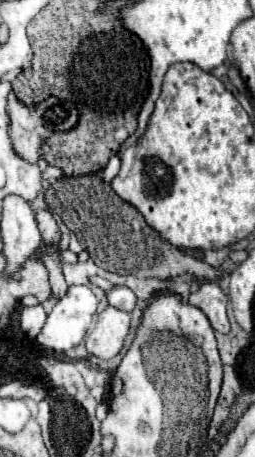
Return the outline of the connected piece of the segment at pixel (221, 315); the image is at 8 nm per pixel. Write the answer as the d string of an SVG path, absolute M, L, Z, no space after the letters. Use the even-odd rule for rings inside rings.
M203 283L197 293L189 297L189 305L201 307L207 315L211 327L219 333L229 333L229 319L227 319L227 295L217 283Z

